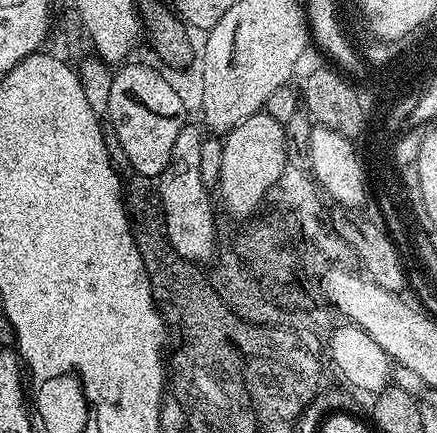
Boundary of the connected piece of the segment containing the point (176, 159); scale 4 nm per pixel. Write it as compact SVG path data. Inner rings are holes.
M187 122L176 137L176 145L172 149L172 157L164 169L164 173L156 180L156 194L166 215L166 232L168 241L180 257L189 263L202 265L212 257L212 251L220 247L218 227L214 224L214 203L210 200L211 188L200 177L200 145L204 131L194 124Z

